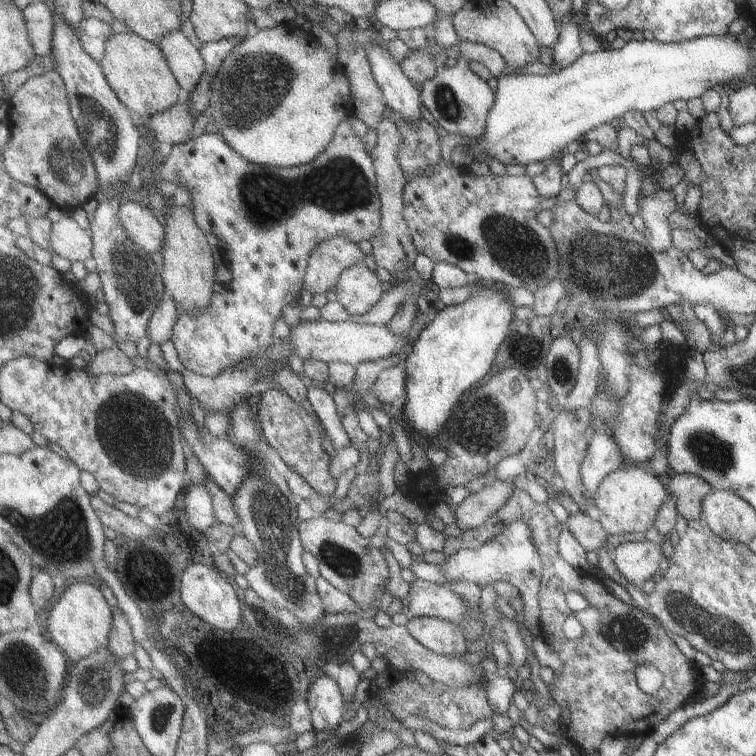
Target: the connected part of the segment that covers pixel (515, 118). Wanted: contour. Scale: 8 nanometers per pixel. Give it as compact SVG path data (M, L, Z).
M732 34L724 36L708 35L681 43L663 43L653 40L628 41L623 48L606 47L598 52L582 53L570 66L557 73L532 75L522 72L519 75L501 75L498 78L497 102L489 112L485 131L475 139L463 140L459 146L460 156L465 165L472 162L485 162L496 158L504 165L549 161L563 153L566 144L582 142L582 136L591 128L608 123L628 110L645 113L673 103L678 98L690 100L701 97L717 85L728 85L748 79L753 74L753 56L750 41L745 42Z

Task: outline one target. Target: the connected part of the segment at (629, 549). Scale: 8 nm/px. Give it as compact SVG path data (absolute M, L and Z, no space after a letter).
M649 539L624 542L612 552L613 563L622 578L641 587L659 569L663 545L664 541L656 544Z

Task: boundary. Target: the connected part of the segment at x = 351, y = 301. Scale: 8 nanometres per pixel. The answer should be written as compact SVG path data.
M360 263L349 268L337 284L338 301L352 315L365 315L385 298L384 284L376 271Z

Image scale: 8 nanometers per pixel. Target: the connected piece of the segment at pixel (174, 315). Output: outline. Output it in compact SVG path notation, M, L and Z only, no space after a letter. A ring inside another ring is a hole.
M166 296L149 324L148 337L151 338L152 343L164 344L168 340L173 340L175 326L178 324L181 313L174 298Z

